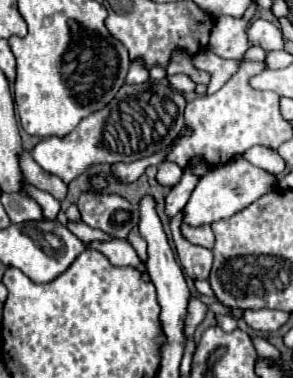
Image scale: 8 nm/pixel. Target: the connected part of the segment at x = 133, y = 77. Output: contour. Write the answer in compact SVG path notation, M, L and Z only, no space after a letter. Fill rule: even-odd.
M135 60L135 62L131 64L131 68L129 68L129 74L127 74L125 82L127 82L127 84L143 84L143 82L147 82L147 80L149 80L149 72L147 72L145 68L141 68L141 62L139 62L139 60Z

